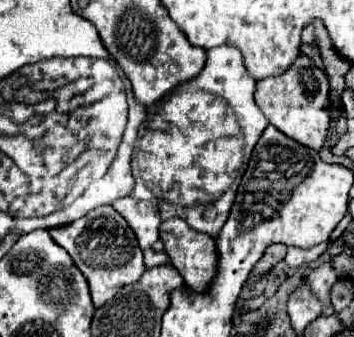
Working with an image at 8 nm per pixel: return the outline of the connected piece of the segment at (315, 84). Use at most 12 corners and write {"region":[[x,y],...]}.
{"region":[[306,55],[258,81],[256,105],[314,151],[328,133],[330,83]]}

